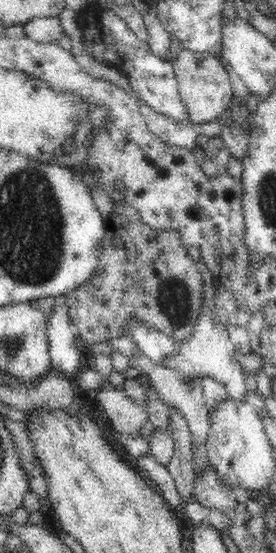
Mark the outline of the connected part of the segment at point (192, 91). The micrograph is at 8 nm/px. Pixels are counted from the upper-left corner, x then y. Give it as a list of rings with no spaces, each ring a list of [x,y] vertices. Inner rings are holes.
[[[183,48],[172,63],[179,93],[186,105],[191,122],[194,124],[212,122],[232,105],[234,89],[230,82],[230,74],[212,51],[198,53]]]

